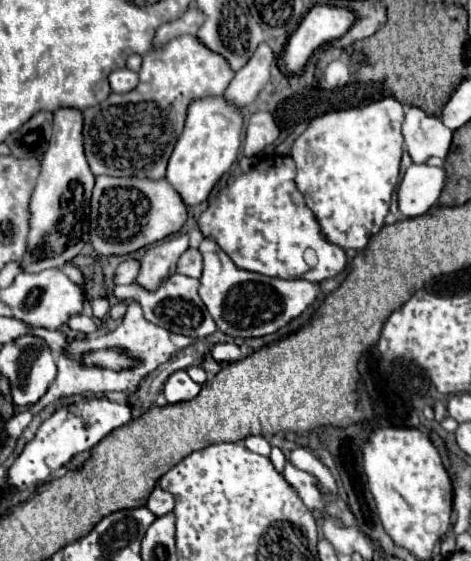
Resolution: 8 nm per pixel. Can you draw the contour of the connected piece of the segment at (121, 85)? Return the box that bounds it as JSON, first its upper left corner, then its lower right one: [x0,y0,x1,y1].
[109,68,139,92]

